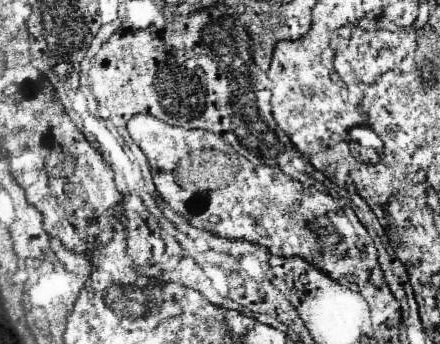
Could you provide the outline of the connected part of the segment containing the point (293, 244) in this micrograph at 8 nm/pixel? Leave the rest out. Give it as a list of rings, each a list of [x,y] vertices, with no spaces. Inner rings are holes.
[[[152,114],[132,116],[128,132],[146,154],[160,196],[194,226],[230,240],[242,238],[250,242],[266,242],[266,246],[278,256],[302,256],[342,286],[358,290],[370,304],[372,322],[400,322],[400,300],[388,288],[376,246],[350,206],[336,206],[332,196],[286,176],[280,168],[254,166],[246,158],[236,158],[232,154],[230,158],[238,166],[238,174],[226,188],[190,192],[190,188],[182,188],[182,184],[174,180],[174,166],[186,156],[186,150],[182,154],[182,146],[216,144],[216,134],[206,136],[212,132],[170,126]],[[268,242],[272,242],[272,246]]]

